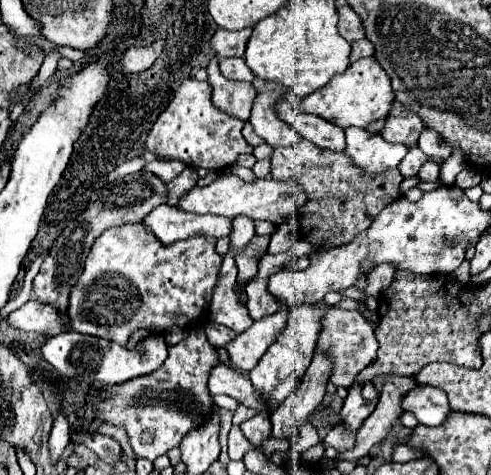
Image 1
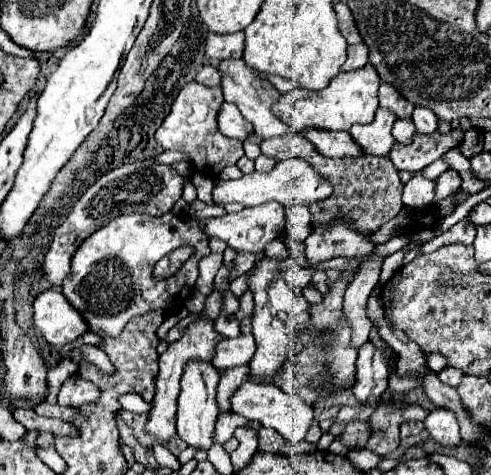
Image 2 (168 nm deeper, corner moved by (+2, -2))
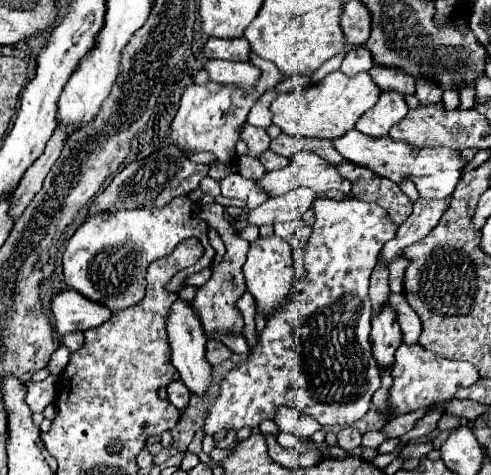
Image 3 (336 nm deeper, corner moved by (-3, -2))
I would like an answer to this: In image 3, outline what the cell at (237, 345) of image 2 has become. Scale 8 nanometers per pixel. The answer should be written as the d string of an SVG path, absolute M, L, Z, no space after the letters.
M209 339L209 341L207 341L207 361L209 361L211 365L223 363L223 361L227 361L231 355L233 355L233 351L231 351L227 345L223 345L221 341L217 341L217 339Z

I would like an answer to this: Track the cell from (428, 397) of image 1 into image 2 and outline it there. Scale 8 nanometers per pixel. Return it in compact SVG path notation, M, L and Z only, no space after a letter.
M438 409L432 411L426 421L426 431L430 433L430 437L440 443L442 447L460 447L462 445L462 437L460 437L460 427L456 421L456 415L448 409Z

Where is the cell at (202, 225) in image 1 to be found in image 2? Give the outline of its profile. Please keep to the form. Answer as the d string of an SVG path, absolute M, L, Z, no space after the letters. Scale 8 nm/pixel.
M262 203L258 207L246 207L240 213L230 213L216 219L200 219L198 223L206 235L222 239L232 249L260 253L266 247L266 243L278 237L278 233L286 227L286 207L282 207L282 203Z

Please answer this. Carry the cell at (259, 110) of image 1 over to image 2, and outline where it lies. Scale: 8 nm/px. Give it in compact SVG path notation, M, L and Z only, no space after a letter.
M228 59L228 61L220 61L218 71L222 71L222 91L224 91L224 101L234 103L240 113L254 125L254 133L262 139L268 137L278 137L278 135L286 135L290 131L290 127L284 127L284 123L274 117L272 113L272 105L282 97L280 91L264 77L260 77L260 73L252 67L246 67L244 59Z

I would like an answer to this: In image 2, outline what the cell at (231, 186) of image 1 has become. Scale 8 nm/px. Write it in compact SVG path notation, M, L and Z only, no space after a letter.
M286 159L276 163L276 167L268 173L248 173L242 179L236 181L218 181L218 185L214 187L214 203L242 203L244 207L254 207L254 205L262 205L266 201L278 201L284 205L310 205L314 201L326 199L332 195L332 187L330 181L326 181L322 175L318 175L314 171L314 167L310 167L304 159Z

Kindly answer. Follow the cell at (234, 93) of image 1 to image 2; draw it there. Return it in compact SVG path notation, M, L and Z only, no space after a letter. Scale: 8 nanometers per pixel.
M232 103L222 105L222 111L218 113L218 127L220 127L222 135L240 139L240 141L254 135L254 127L250 127L250 123L242 117L238 107L234 107Z

